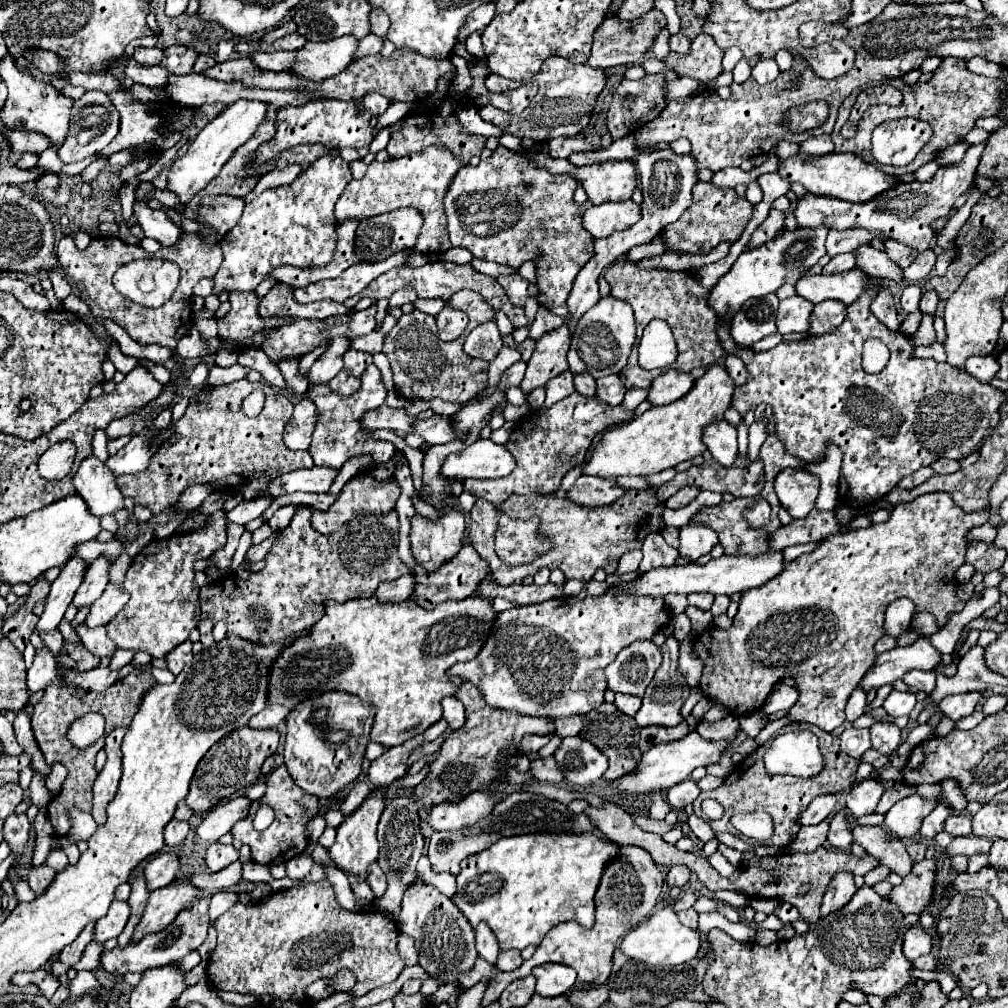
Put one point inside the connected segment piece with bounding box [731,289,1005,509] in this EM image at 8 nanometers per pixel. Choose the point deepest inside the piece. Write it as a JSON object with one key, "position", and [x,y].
{"position":[888,425]}

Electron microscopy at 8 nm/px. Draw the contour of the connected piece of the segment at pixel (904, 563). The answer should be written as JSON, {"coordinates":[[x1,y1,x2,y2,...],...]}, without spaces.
{"coordinates":[[927,493,909,503,895,505,889,521,825,537,815,551,791,561,779,577,743,593,731,629,711,627,695,639,693,655,705,665,699,689,713,703,723,703,731,713,747,715,763,707,775,683,791,677,799,689,799,699,787,711,787,717,793,723,813,723,831,733,845,721,847,699,857,687,859,677,873,665,873,645,883,635,885,607,891,601,909,597,915,601,917,611,935,613,939,627,945,625,951,611,963,609,965,603,955,595,955,587,947,585,953,585,955,569,965,563,965,533,971,527,987,523,987,519,989,511,965,513,947,493]]}

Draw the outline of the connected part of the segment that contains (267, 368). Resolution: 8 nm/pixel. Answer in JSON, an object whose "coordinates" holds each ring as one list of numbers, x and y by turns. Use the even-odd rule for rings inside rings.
{"coordinates":[[247,349,239,355,239,363,245,365,245,367,251,367,253,371,259,371,263,375,265,381,269,381,271,385,277,385,281,389,287,389,285,387,285,381,283,381,283,375,279,373,279,369,269,361,269,357,261,351,261,349]]}

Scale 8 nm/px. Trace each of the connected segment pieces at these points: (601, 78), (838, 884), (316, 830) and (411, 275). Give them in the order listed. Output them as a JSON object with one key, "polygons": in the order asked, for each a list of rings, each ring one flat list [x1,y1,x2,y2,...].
{"polygons":[[[549,57,547,61,543,61,543,69,535,75,539,91,523,113,509,115,495,107,483,107,479,109,479,115,483,117,483,121,489,121,497,125,503,133,511,133,515,137,531,137,535,141,547,141,551,137,561,135,573,137,587,127,589,115,595,105,595,97,601,93,605,79,607,77,603,69,581,67,565,61,565,57]],[[837,873,833,877,831,887,823,895,821,917,827,917,833,911,843,909,843,905,847,905,847,901,851,901,851,897,855,895,855,891,857,891,857,887,853,883,853,875,851,873]],[[315,815,315,817,307,823,307,837,309,837,311,841,317,841,325,827,327,827,327,825,325,825,325,819,323,819,321,815]],[[429,261,425,263,423,267,411,267,411,265,403,265,403,267,395,267,383,275,379,275,371,285,367,285,367,289,363,289,363,293,355,295,353,299,347,299,345,305,347,309,351,311,355,307,355,303,361,299,361,297,371,297,371,299,389,299,395,291,399,289,405,289,405,287,413,287,417,291,419,297,423,299,435,299,435,297,441,297,441,299,449,299,453,293,461,291,461,289,473,289,477,293,483,295,483,299,493,307,493,309,501,309,513,323,513,327,527,327,529,321,525,319,523,315,523,307,515,307,505,289,497,283,497,279,485,275,485,273,479,273,475,271,471,265,457,265,457,263,449,263,449,261]]]}

